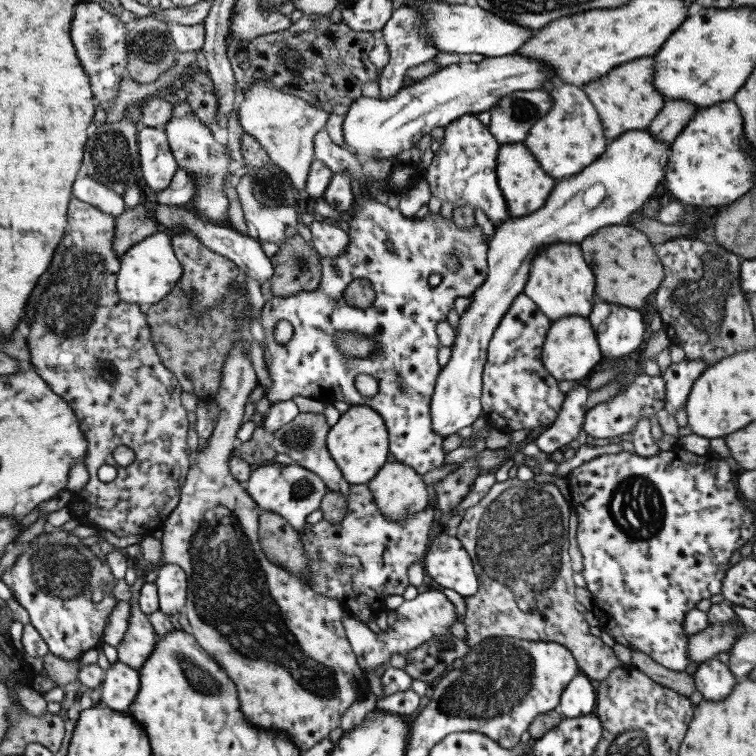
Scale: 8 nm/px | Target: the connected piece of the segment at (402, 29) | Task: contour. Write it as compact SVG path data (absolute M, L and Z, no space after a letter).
M417 2L414 4L403 5L392 10L388 21L382 26L382 42L387 50L389 59L383 69L379 70L379 76L376 78L379 85L378 98L389 98L393 96L399 89L405 86L405 70L417 64L423 64L425 61L433 59L438 54L431 43L423 40L424 34L420 29L422 20L418 13Z

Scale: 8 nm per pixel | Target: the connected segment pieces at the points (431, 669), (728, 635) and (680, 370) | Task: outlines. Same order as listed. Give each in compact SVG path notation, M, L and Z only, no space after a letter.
M451 633L431 637L403 656L405 658L403 670L412 679L428 683L441 672L445 672L453 661L463 659L468 650L466 642Z
M726 622L726 624L709 624L703 630L695 634L687 636L686 649L689 655L690 663L701 663L708 659L714 659L719 653L729 652L729 647L737 640L734 631L734 622Z
M683 359L669 363L661 373L664 382L664 408L674 416L676 410L686 403L693 381L706 369L704 360Z

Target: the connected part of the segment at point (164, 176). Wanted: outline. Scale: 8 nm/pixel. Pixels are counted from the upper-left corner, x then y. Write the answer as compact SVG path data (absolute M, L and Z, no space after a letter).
M140 126L136 134L136 143L145 185L154 192L165 189L173 174L177 172L178 166L168 147L163 129Z

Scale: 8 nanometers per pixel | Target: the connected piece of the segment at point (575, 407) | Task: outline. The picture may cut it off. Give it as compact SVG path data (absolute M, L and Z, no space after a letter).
M579 382L564 394L555 420L533 441L541 452L550 455L559 447L574 445L575 438L582 429L586 395L586 388L580 386Z

